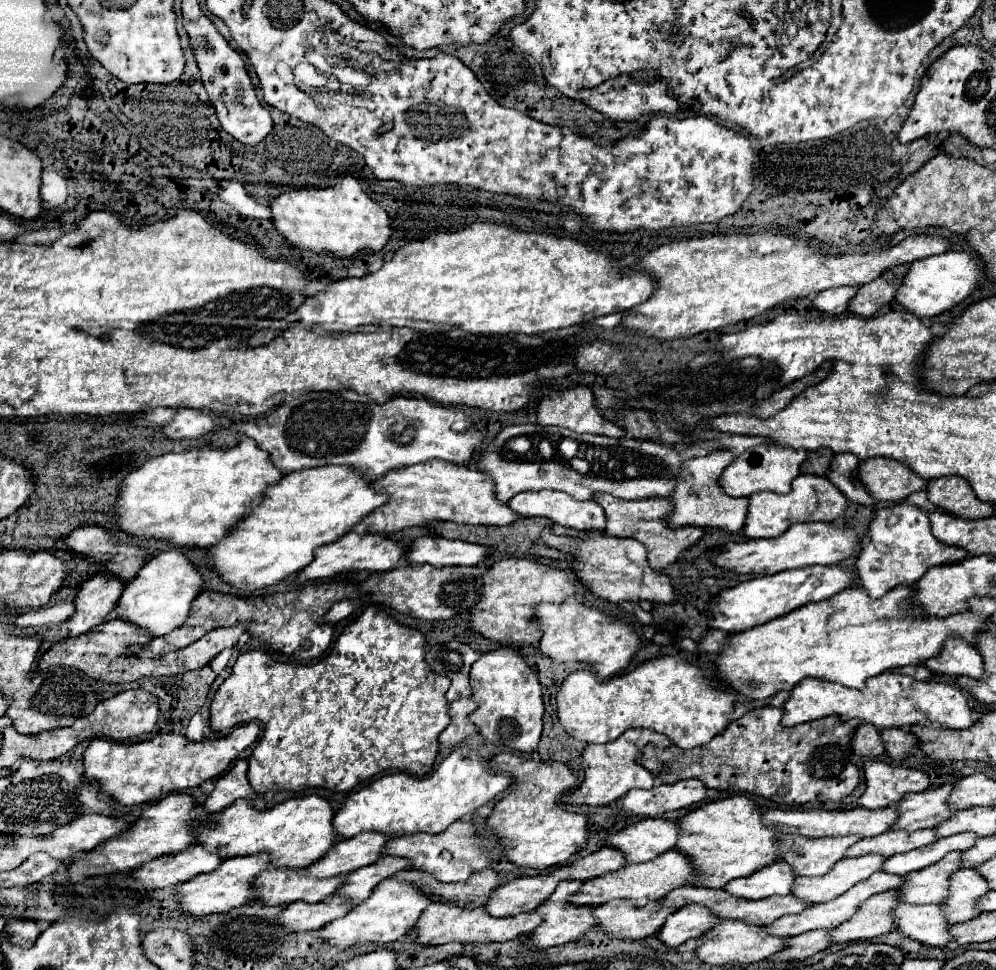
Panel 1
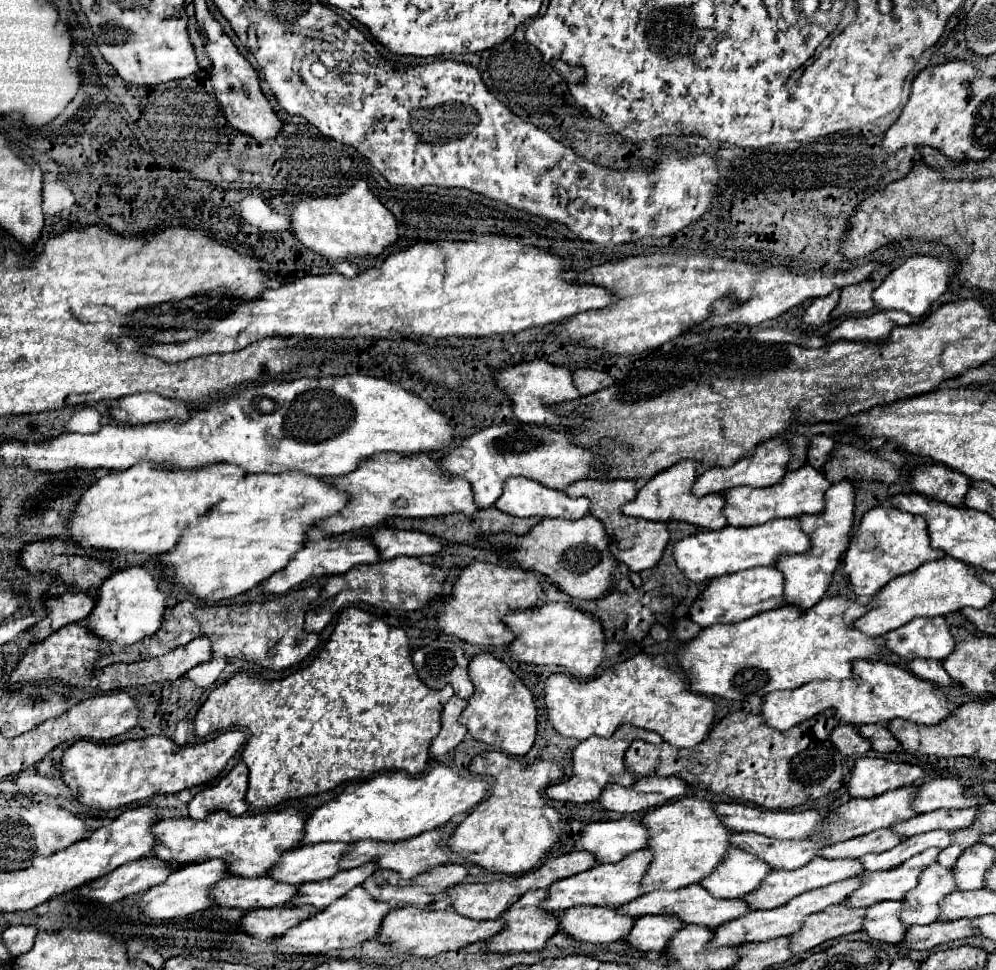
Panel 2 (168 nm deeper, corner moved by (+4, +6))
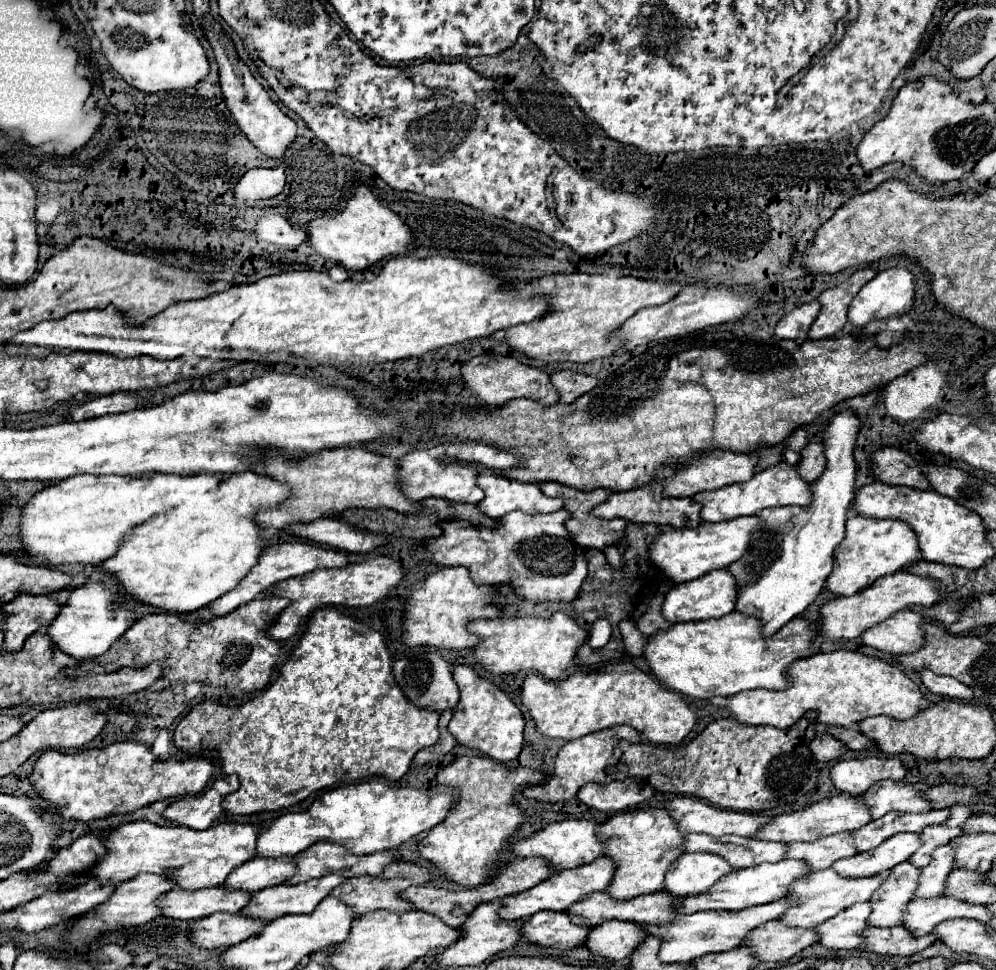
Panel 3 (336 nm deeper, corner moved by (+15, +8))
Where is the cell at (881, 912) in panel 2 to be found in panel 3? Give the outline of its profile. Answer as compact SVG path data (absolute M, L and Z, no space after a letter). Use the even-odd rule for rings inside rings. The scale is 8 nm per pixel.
M854 904L852 908L846 908L832 920L826 920L824 924L816 926L816 932L820 932L820 942L826 948L834 950L850 950L858 948L864 942L862 932L868 928L868 916L872 912L872 904Z

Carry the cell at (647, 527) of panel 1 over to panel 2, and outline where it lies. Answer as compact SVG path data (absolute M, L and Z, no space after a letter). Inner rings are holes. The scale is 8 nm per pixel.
M593 478L573 482L565 490L571 498L573 496L591 498L591 514L603 522L603 526L605 526L605 530L611 538L609 552L619 562L627 564L631 572L641 572L641 570L647 570L647 568L655 566L659 562L661 554L663 554L663 548L665 548L667 540L669 540L667 524L621 514L621 506L631 502L637 496L637 490L639 490L639 484L633 482L633 480L593 480Z

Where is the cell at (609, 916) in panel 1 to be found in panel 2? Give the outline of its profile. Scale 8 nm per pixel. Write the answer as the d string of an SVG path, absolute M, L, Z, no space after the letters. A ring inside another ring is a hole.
M575 906L563 912L559 920L559 932L581 942L605 944L623 940L631 932L633 922L635 918L621 916L613 908Z

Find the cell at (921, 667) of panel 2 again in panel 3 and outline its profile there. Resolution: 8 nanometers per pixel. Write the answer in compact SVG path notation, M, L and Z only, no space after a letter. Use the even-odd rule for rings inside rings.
M922 668L918 674L920 674L924 686L926 686L930 692L934 692L934 694L948 696L948 698L954 698L954 700L972 698L972 688L968 688L968 686L962 684L962 682L958 682L956 678L936 676L936 674L934 674L932 670L928 670L928 668Z

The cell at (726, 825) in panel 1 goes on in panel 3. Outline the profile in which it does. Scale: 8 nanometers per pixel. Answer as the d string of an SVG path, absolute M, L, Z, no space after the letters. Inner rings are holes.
M644 806L616 814L600 826L600 832L604 832L604 840L608 840L606 856L612 856L616 864L620 864L616 880L612 880L612 888L608 888L608 894L618 896L620 900L664 890L668 868L684 854L686 834L680 832L676 820L664 806Z

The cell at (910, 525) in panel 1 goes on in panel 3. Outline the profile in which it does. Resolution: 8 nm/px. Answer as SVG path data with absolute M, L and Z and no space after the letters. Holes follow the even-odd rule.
M858 514L846 520L846 536L834 552L834 570L828 576L826 588L836 596L852 596L862 588L868 588L880 576L908 568L916 560L920 560L918 538L906 522L888 518L874 520Z

